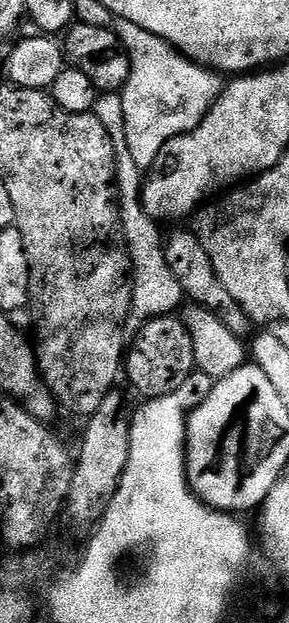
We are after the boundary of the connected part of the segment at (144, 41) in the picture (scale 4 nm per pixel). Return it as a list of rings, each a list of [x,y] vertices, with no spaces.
[[[122,20],[117,23],[116,29],[122,47],[130,57],[128,78],[120,91],[128,148],[134,159],[150,160],[166,139],[197,126],[224,86],[214,79],[216,74],[213,69],[186,57],[160,36],[140,28],[140,24]]]

